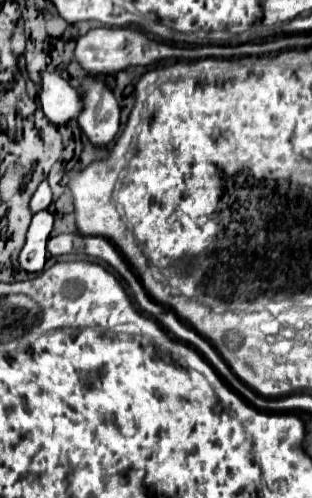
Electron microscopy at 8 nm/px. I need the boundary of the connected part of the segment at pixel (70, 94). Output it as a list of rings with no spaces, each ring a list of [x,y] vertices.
[[[43,70],[39,82],[39,102],[45,112],[45,116],[53,124],[65,124],[71,118],[77,118],[81,110],[79,92],[71,88],[67,80],[63,80],[59,74]]]

